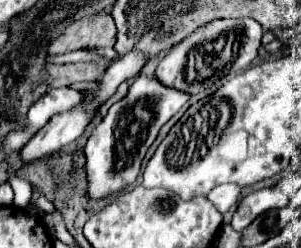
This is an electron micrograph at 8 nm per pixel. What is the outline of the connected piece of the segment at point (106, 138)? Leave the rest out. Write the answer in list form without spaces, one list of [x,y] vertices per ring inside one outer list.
[[[140,76],[128,90],[128,96],[116,102],[104,120],[92,128],[92,134],[86,142],[86,196],[88,200],[102,200],[110,194],[116,194],[132,184],[136,184],[138,174],[142,172],[144,156],[152,142],[156,140],[160,128],[186,104],[190,96],[184,92],[174,92],[172,88],[162,88],[158,80]]]

